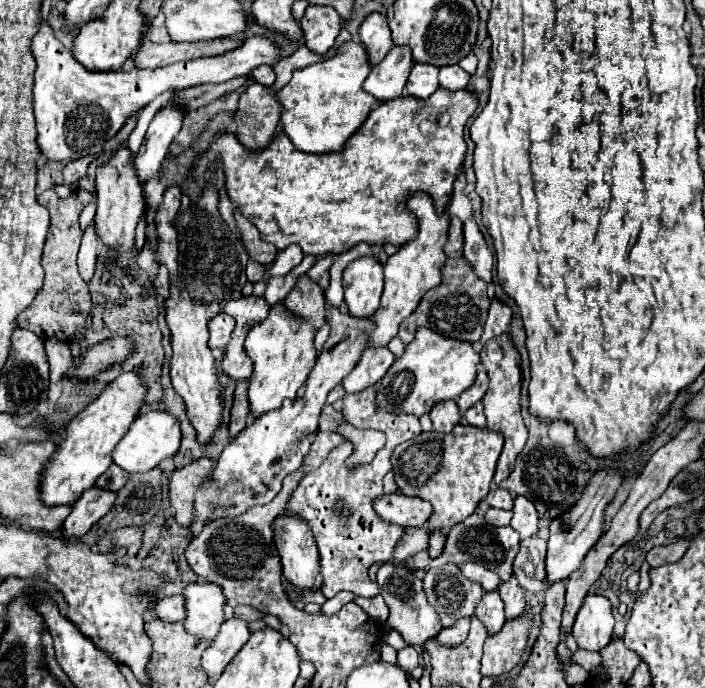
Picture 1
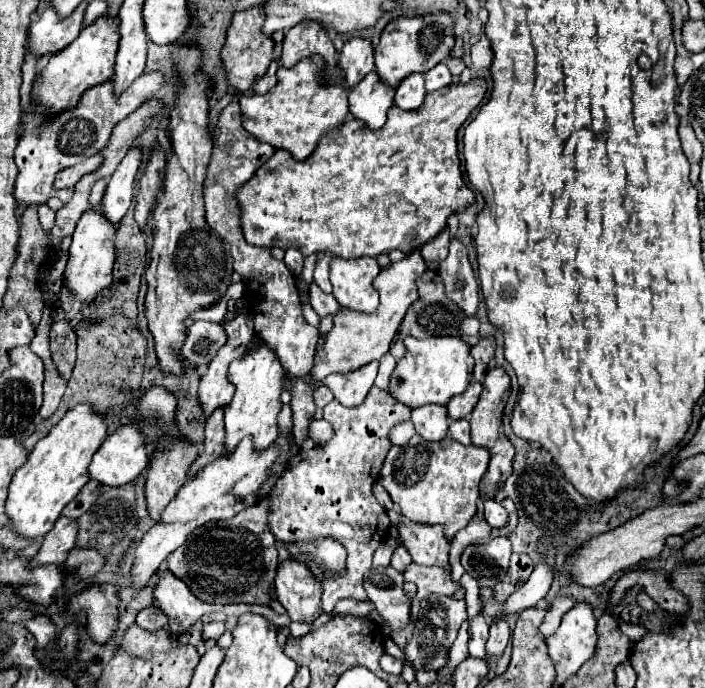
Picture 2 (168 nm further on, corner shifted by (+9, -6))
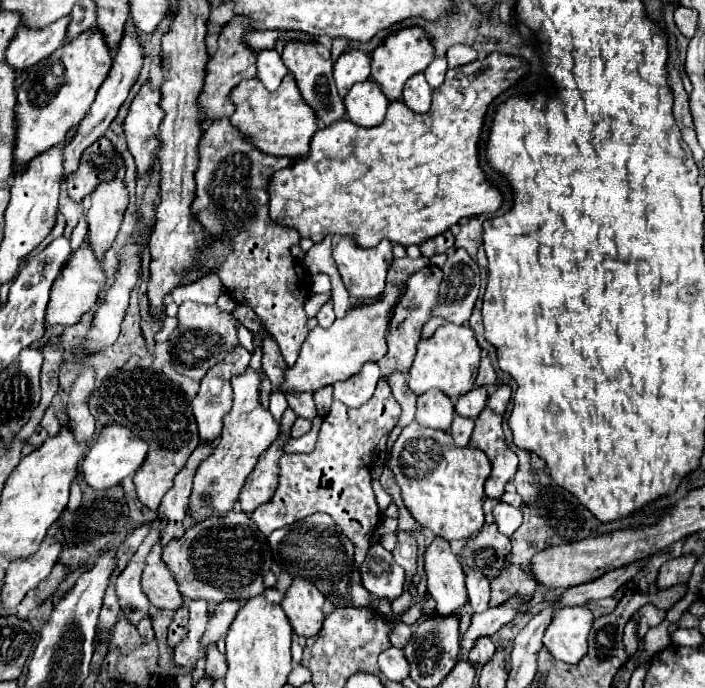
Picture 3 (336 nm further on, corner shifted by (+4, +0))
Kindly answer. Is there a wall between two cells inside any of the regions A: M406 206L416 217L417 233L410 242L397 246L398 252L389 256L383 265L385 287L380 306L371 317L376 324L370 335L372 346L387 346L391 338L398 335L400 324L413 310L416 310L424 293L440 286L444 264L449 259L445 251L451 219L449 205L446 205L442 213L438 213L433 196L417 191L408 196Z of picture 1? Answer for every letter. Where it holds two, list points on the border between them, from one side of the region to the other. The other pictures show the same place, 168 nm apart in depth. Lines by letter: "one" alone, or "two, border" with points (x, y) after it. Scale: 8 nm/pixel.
A: one

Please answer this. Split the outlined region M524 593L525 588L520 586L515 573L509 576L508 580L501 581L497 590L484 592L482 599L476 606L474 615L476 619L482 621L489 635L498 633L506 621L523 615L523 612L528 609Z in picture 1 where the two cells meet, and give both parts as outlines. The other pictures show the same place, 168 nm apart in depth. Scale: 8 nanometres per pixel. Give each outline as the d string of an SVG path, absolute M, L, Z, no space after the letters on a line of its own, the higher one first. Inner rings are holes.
M515 573L509 576L508 580L501 581L497 591L504 601L507 621L523 615L523 612L528 609L526 598L524 598L525 588L520 586Z
M497 590L485 591L476 606L474 615L476 619L482 621L489 635L498 633L507 621L504 601L499 592Z

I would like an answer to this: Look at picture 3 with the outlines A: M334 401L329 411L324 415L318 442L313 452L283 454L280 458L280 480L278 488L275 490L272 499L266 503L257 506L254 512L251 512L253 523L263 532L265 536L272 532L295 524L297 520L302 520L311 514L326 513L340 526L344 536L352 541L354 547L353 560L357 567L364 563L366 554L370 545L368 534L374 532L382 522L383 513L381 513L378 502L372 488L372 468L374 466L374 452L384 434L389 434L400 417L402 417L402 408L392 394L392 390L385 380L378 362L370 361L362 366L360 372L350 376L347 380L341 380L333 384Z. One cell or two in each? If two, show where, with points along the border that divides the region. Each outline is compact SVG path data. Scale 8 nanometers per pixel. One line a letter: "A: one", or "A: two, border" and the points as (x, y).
A: two, border (383, 376), (377, 382), (371, 396), (357, 407), (350, 407), (342, 401), (334, 399)

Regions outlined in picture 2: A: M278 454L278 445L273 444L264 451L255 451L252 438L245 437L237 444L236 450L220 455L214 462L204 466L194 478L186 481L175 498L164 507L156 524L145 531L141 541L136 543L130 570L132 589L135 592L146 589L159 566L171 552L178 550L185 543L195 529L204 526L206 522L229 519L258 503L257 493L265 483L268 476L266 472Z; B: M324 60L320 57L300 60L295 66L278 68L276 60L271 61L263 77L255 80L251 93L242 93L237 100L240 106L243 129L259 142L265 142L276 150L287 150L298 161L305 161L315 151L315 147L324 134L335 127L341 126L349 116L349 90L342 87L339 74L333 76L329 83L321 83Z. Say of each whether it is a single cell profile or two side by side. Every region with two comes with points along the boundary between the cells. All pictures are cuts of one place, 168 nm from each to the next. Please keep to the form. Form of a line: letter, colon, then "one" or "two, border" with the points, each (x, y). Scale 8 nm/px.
A: one
B: two, border (278, 68), (275, 71), (275, 85), (264, 93), (252, 92)

